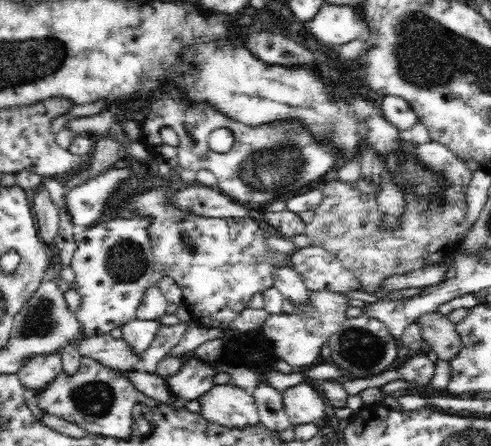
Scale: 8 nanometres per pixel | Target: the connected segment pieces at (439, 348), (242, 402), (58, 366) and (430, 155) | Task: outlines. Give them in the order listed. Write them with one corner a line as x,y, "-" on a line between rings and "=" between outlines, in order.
428,312
418,322
422,328
422,338
432,346
438,358
444,362
452,360
462,346
460,336
456,332
456,324
452,324
448,316
440,312
=
236,382
216,384
204,396
198,398
198,404
200,404
200,416
204,416
208,420
208,424
218,424
224,428
248,428
248,426
260,424
260,414
258,414
254,396
250,396
=
50,352
50,354
32,354
22,358
22,368
18,370
20,384
28,392
36,392
42,388
48,388
48,384
64,372
62,364
62,354
60,352
=
410,138
400,144
396,152
396,164
408,164
408,156
426,168
434,178
442,180
442,190
434,196
418,196
416,186
410,186
406,180
402,182
402,198
404,198
404,212
400,212
400,224
396,228
386,228
380,222
378,212
378,186
370,180
360,178
358,182
344,182
334,180
324,186
324,200
314,210
314,218
306,224
306,236
312,240
314,246
326,248
332,256
336,256
348,270
356,274
362,290
372,294
374,298
386,298
384,294
384,280
390,276
408,274
412,270
420,270
424,266
440,262
444,256
450,256
458,244
466,238
470,230
468,218
468,200
466,190
474,172
468,168
466,162
460,162
454,152
438,142
414,144

